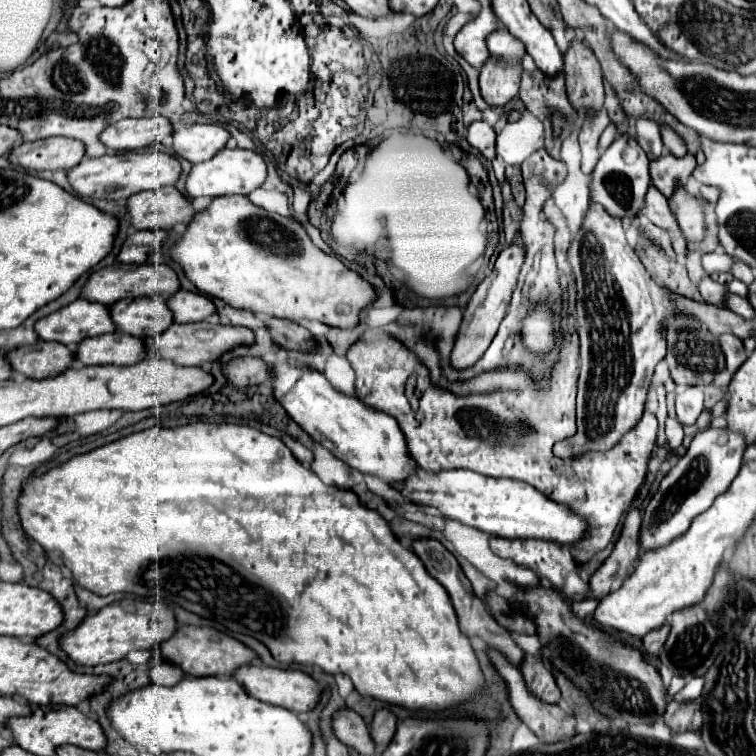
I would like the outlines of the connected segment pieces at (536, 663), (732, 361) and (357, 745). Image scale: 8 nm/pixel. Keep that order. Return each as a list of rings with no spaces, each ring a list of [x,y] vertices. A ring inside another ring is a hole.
[[[526,655],[524,663],[520,667],[520,673],[522,673],[522,677],[526,681],[526,687],[532,695],[542,699],[544,703],[558,703],[560,689],[554,681],[554,675],[552,675],[550,667],[544,665],[544,661],[540,657]]]
[[[726,333],[726,335],[720,337],[720,345],[722,345],[722,351],[726,355],[726,369],[730,373],[736,373],[738,367],[748,359],[746,349],[742,345],[742,339],[738,339],[736,335]]]
[[[350,709],[340,711],[334,719],[334,731],[342,743],[356,749],[358,753],[366,753],[366,755],[376,753],[376,743],[372,741],[370,729],[358,713]]]

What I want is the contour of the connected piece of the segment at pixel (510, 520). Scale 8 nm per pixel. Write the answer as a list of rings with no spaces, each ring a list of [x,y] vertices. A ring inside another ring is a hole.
[[[418,469],[414,477],[394,485],[394,489],[400,491],[404,499],[416,505],[430,505],[440,509],[446,519],[454,519],[500,537],[510,537],[510,539],[532,537],[532,539],[554,541],[560,545],[570,545],[586,535],[586,523],[578,515],[550,501],[538,489],[522,481],[482,477],[466,469],[440,471],[440,473]]]

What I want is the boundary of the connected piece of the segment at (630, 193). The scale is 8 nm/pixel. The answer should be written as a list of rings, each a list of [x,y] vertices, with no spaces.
[[[624,133],[608,147],[608,151],[600,157],[598,165],[594,167],[590,197],[614,217],[626,217],[626,215],[634,217],[640,213],[640,207],[644,205],[644,195],[648,185],[650,185],[648,157],[642,151],[642,147],[636,143],[636,139]]]

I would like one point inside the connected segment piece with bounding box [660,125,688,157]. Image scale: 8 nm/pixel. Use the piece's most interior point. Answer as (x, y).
(674, 146)

